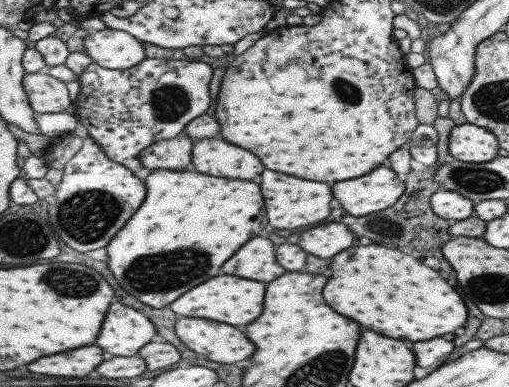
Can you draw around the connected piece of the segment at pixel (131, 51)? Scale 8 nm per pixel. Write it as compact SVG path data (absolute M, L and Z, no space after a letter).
M108 27L104 31L91 32L83 42L84 51L102 67L131 69L146 59L142 42L127 31Z

